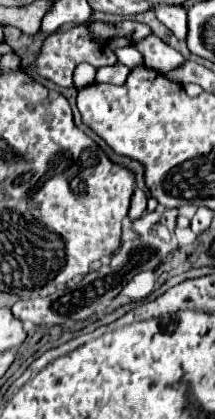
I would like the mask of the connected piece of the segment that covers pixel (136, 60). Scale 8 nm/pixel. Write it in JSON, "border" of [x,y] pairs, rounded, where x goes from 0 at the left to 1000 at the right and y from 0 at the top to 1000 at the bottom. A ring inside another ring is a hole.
{"border":[[[591,110],[553,119],[553,148],[581,153],[591,162],[637,162],[637,158],[665,158],[665,134],[628,110]]]}

